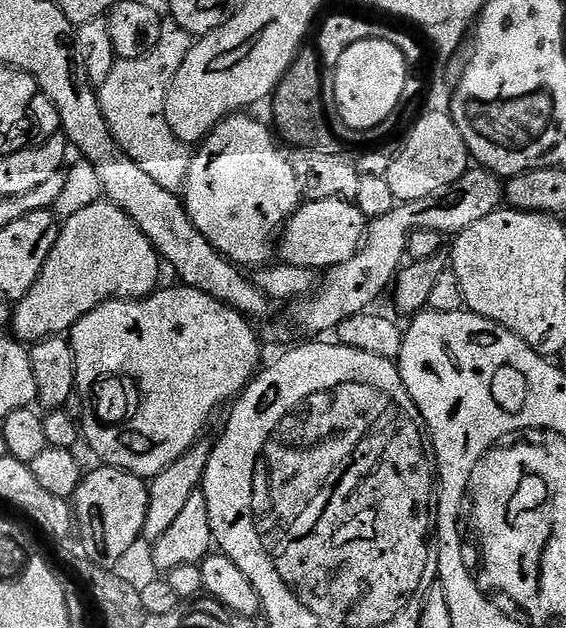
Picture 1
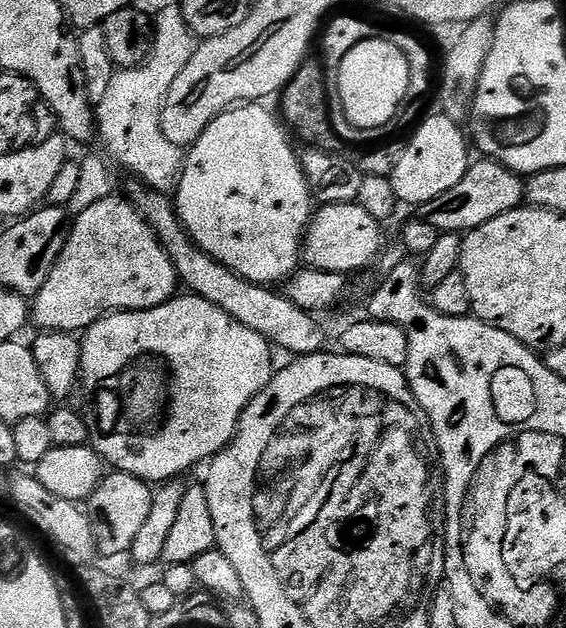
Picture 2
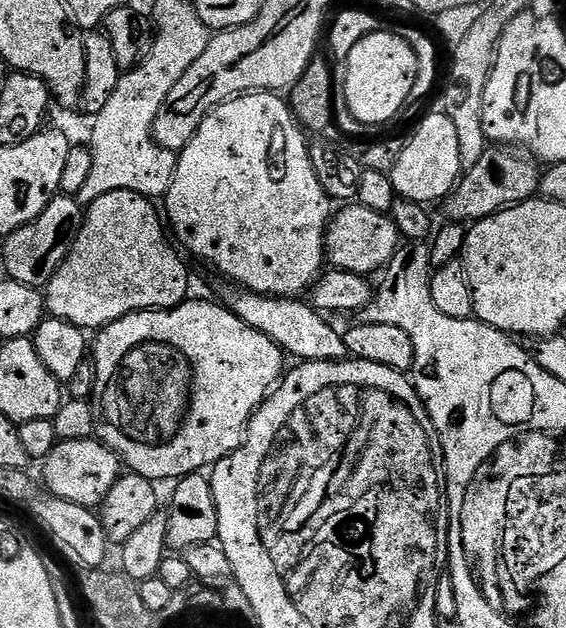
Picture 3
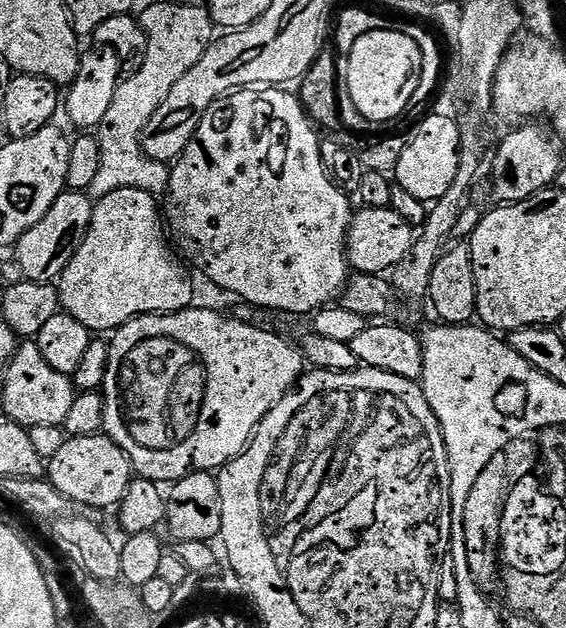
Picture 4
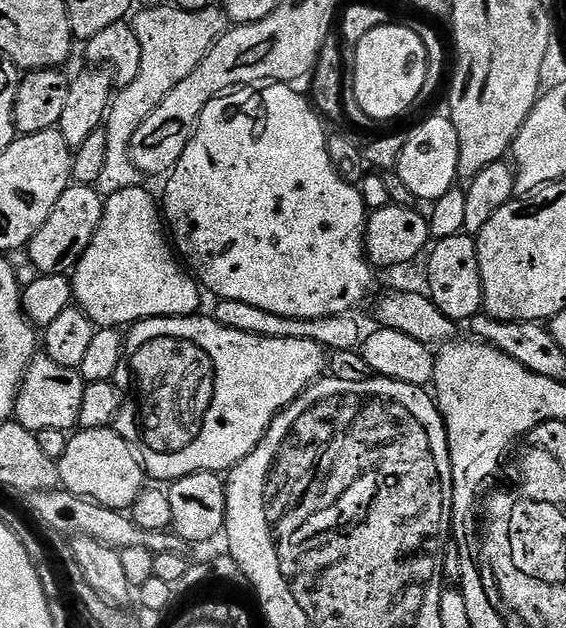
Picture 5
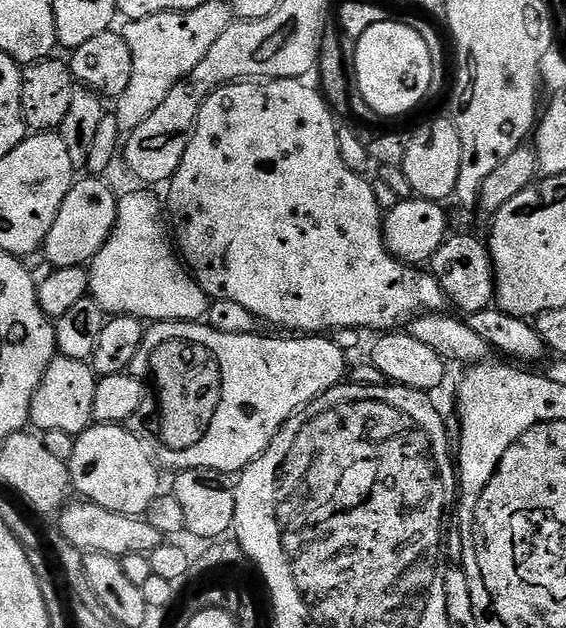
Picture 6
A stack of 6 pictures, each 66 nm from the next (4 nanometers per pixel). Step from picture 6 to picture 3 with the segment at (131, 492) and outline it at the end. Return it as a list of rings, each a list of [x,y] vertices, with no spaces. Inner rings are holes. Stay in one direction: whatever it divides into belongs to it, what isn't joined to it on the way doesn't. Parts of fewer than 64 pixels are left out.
[[[95,438],[78,442],[69,440],[57,442],[54,450],[46,454],[42,468],[44,468],[44,484],[48,487],[45,489],[51,495],[93,510],[103,505],[106,494],[110,494],[114,482],[122,475],[119,456]]]

